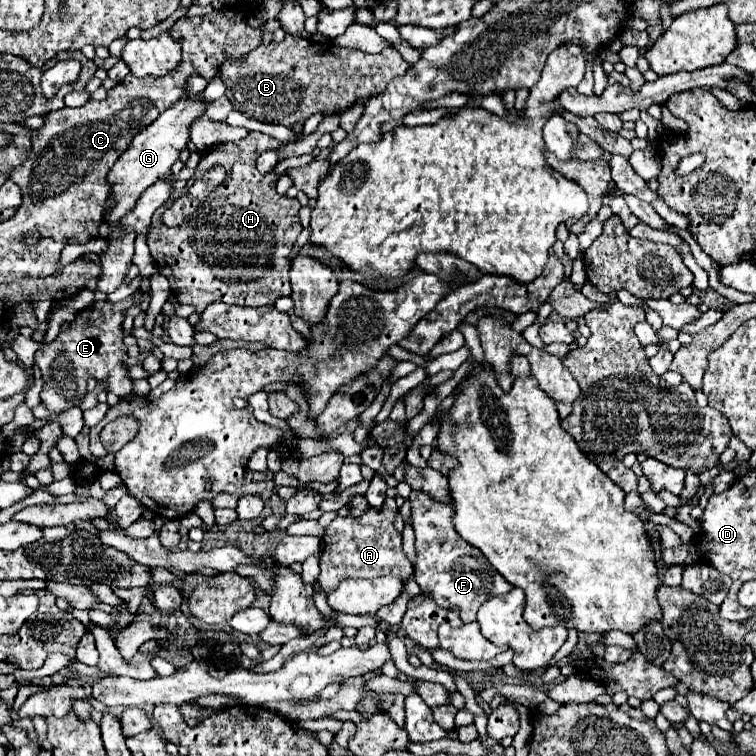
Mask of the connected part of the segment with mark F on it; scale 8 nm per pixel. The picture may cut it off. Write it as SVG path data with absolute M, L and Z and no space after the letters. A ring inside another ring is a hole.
M412 491L410 493L410 505L412 505L412 521L416 531L416 581L422 589L432 591L432 599L444 607L452 609L456 607L460 613L462 623L476 621L478 607L486 603L492 597L506 595L512 591L512 585L490 565L490 561L474 549L470 543L466 543L456 529L452 527L452 505L436 505L426 493ZM462 557L472 557L472 565L458 565Z

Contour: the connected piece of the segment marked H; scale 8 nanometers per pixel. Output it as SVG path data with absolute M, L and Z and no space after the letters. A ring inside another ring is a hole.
M256 131L236 143L220 145L210 151L204 161L224 165L226 179L208 195L202 209L190 215L190 219L182 225L166 227L161 218L164 210L177 199L176 195L172 195L153 214L146 241L154 261L158 263L158 271L170 281L178 303L194 305L196 313L202 313L216 301L224 301L228 305L264 307L274 305L278 297L290 295L288 253L302 231L298 221L300 203L276 193L278 177L274 170L262 175L256 167L256 159L264 151L280 149L282 145L282 141ZM232 261L244 261L244 265L234 267ZM220 281L256 281L258 285L220 285Z

